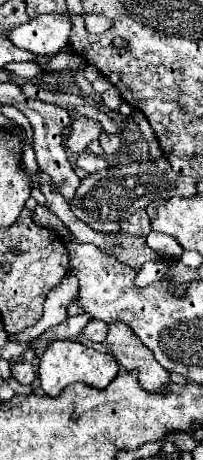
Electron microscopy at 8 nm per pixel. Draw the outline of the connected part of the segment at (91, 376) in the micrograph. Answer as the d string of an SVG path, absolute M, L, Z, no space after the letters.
M68 339L52 341L46 347L44 355L40 357L40 365L38 365L38 377L40 377L42 391L52 397L56 397L64 387L72 385L74 381L82 381L86 385L104 389L116 375L118 375L118 363L114 361L112 355L100 353L80 341L68 341Z

